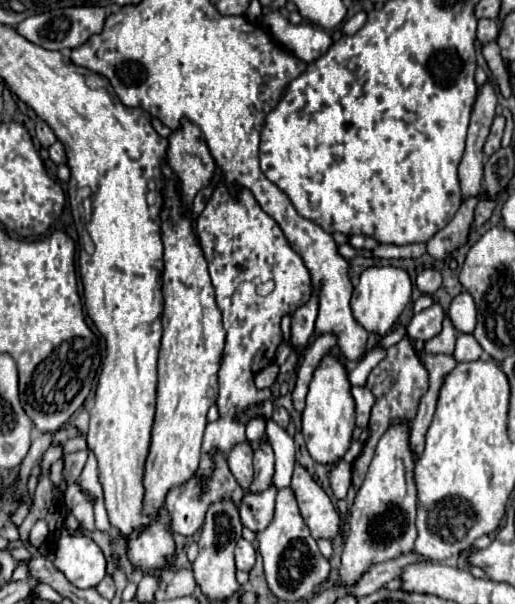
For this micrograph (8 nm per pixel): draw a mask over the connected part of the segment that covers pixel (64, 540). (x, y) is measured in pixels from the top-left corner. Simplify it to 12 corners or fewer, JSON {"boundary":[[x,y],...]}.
{"boundary":[[83,534],[61,536],[51,552],[77,588],[107,574],[101,548]]}

